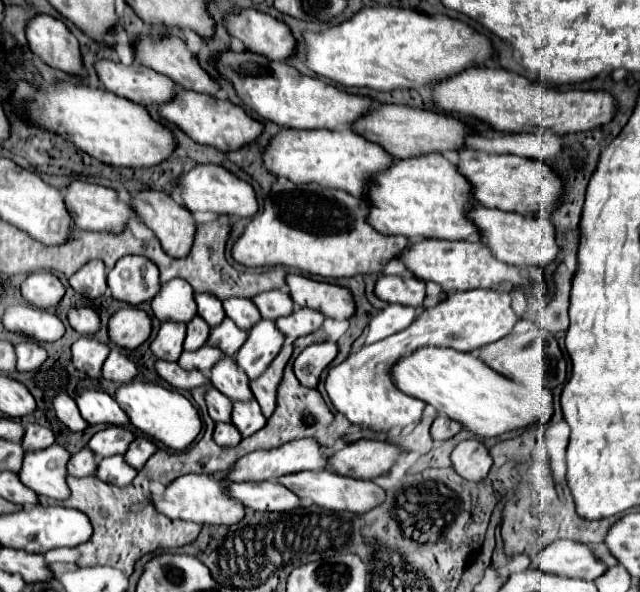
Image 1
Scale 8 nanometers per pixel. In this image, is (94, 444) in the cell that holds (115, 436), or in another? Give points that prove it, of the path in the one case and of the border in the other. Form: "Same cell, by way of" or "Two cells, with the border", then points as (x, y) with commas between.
Same cell, by way of (98, 437)

